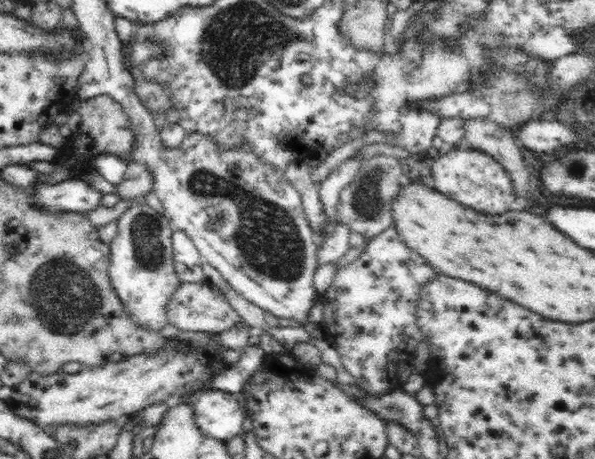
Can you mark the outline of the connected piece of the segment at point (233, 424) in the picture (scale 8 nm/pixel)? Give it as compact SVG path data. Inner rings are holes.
M216 390L197 393L193 402L194 420L203 435L227 443L242 433L245 410L236 396Z

